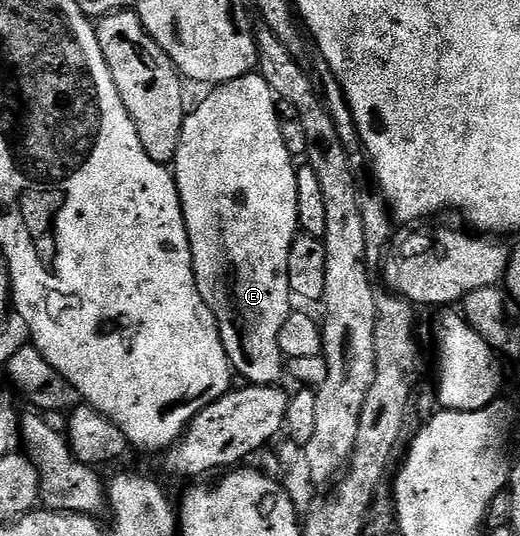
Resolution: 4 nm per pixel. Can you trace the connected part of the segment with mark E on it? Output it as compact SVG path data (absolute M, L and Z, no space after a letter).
M252 71L241 79L233 79L224 85L216 85L211 93L195 110L188 112L183 119L183 130L177 147L177 155L173 162L173 176L175 186L179 192L180 207L183 208L183 219L187 228L189 243L191 244L191 266L195 272L195 286L213 319L219 328L219 338L227 352L227 358L231 361L231 368L236 374L244 378L244 382L252 385L273 385L282 382L283 364L285 358L279 350L279 332L285 323L285 319L293 312L293 294L287 285L287 260L289 259L289 247L293 239L300 232L299 228L299 204L297 203L297 176L296 166L291 166L291 155L283 143L283 131L279 127L279 113L275 110L277 97L272 93L270 86L259 71Z

